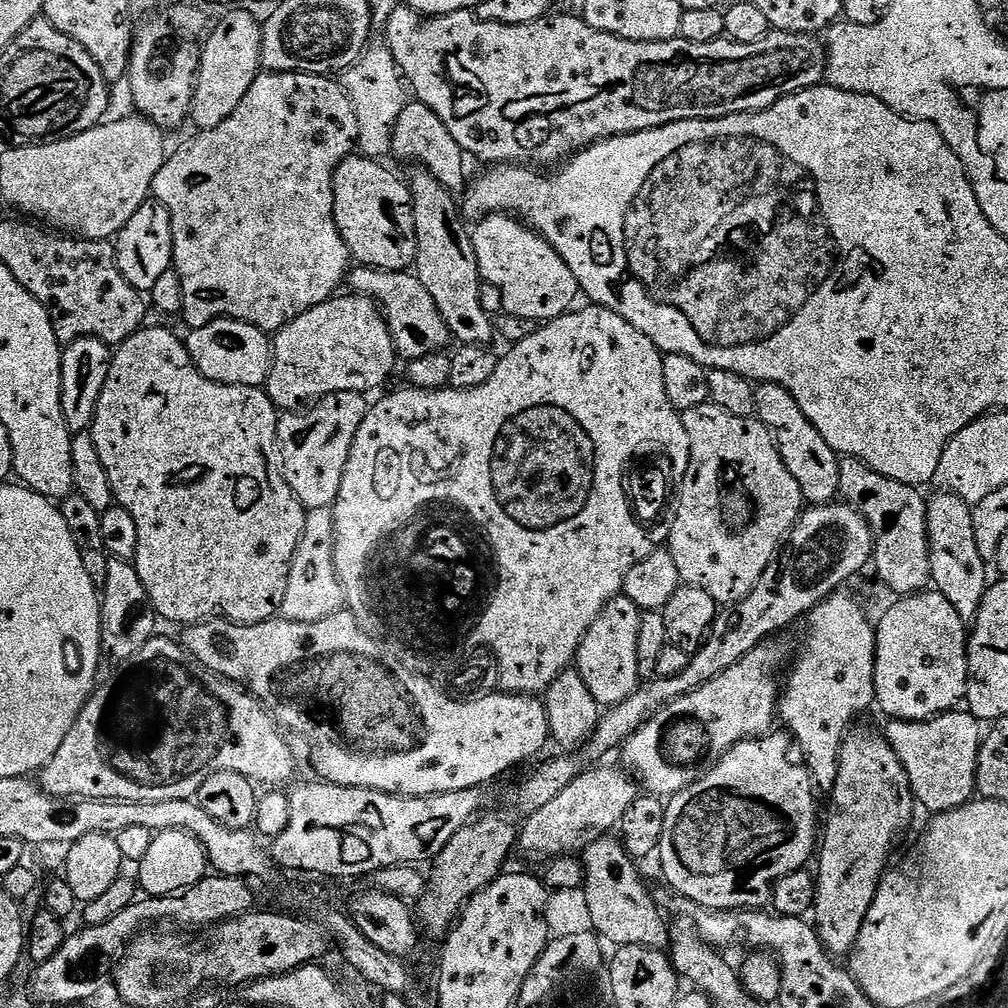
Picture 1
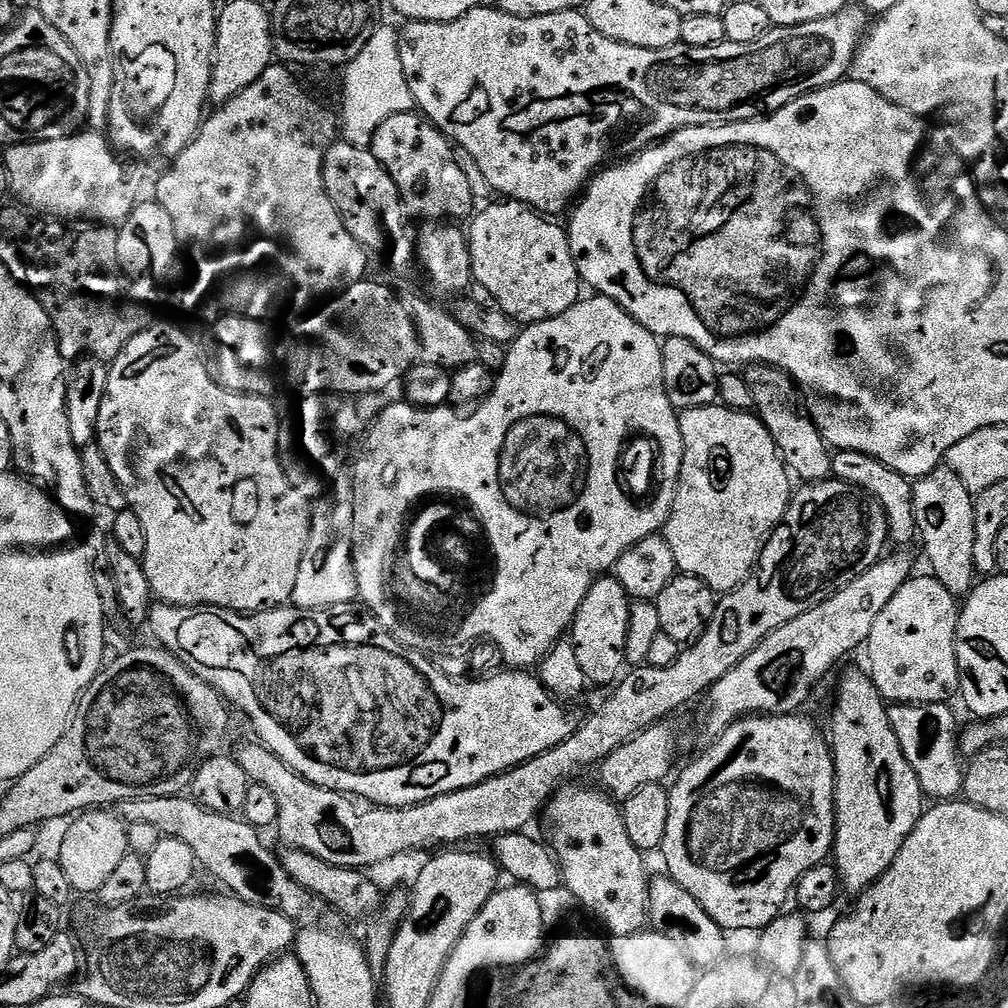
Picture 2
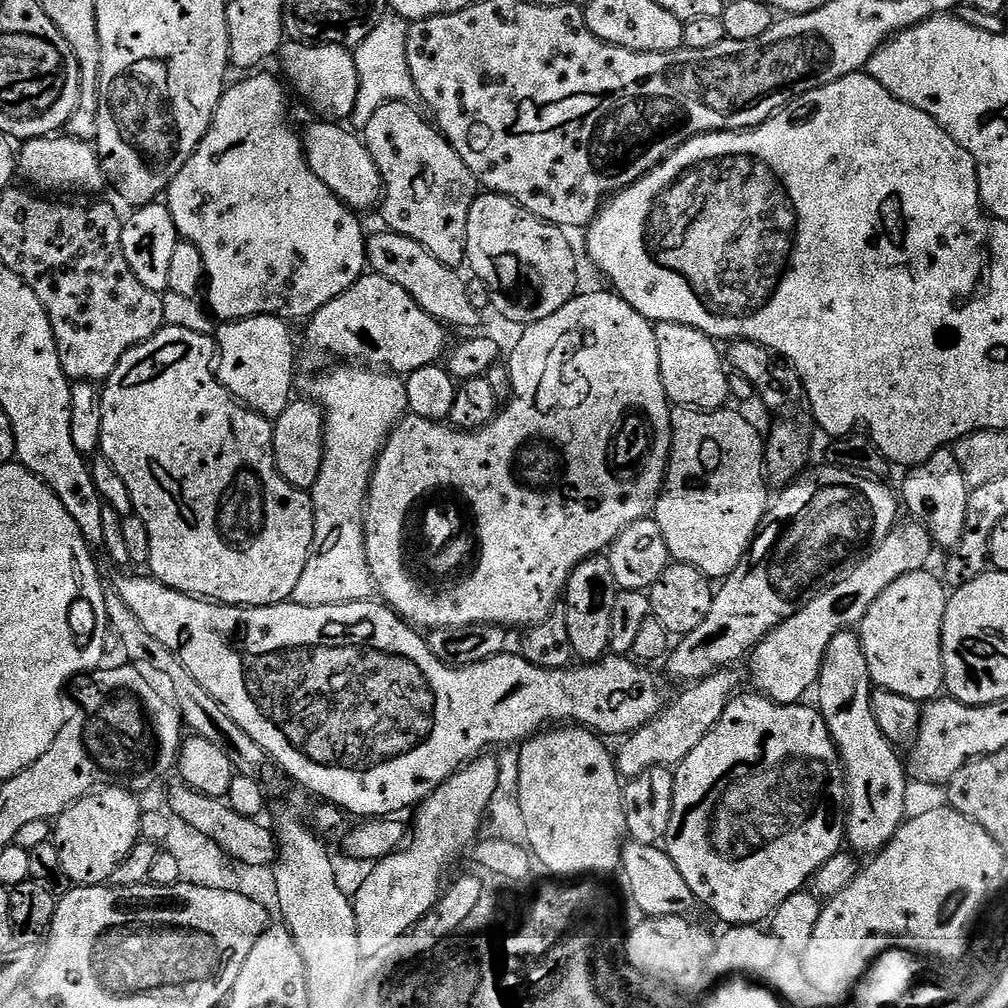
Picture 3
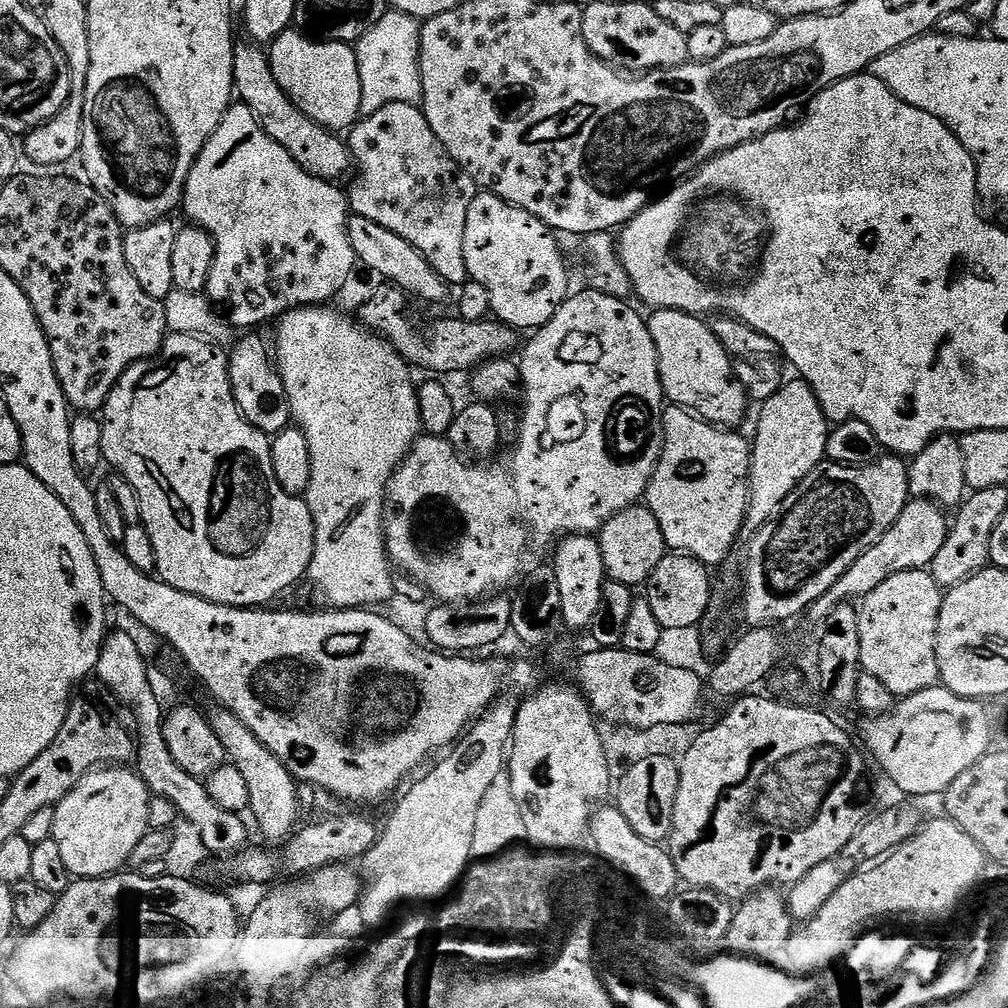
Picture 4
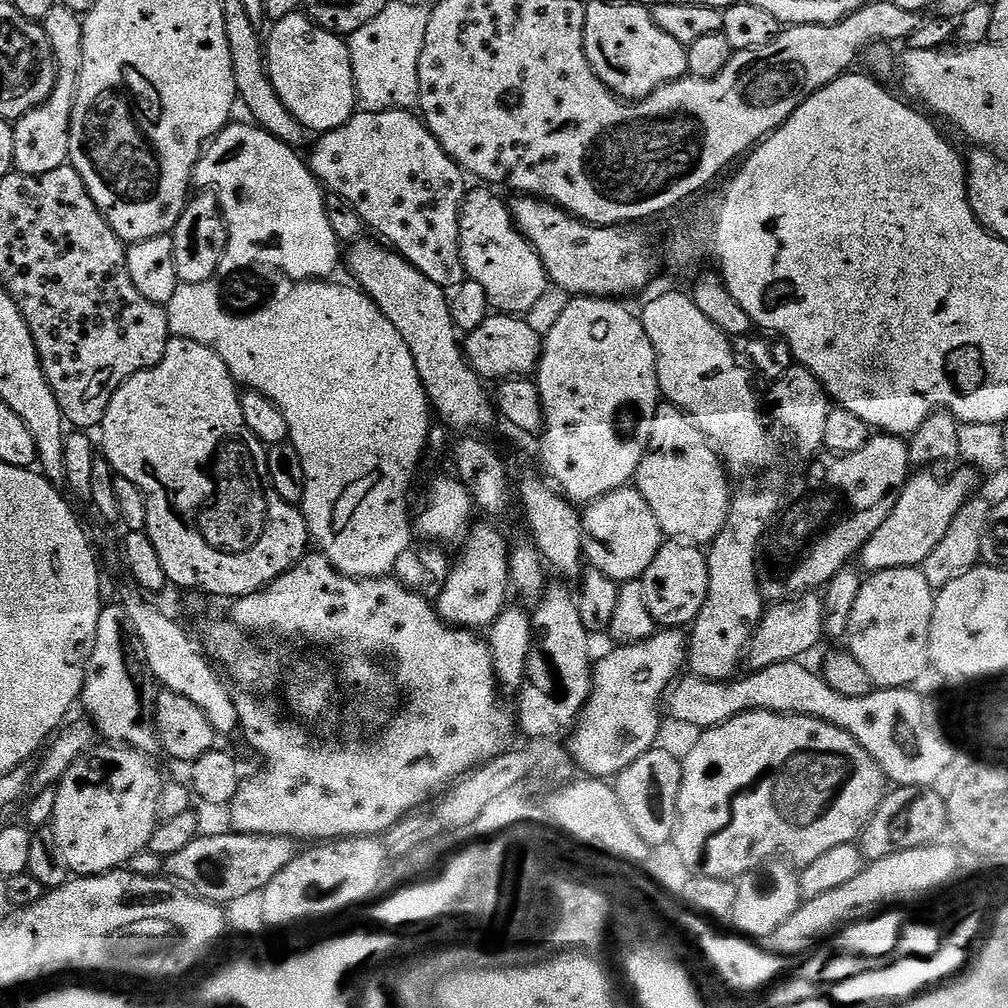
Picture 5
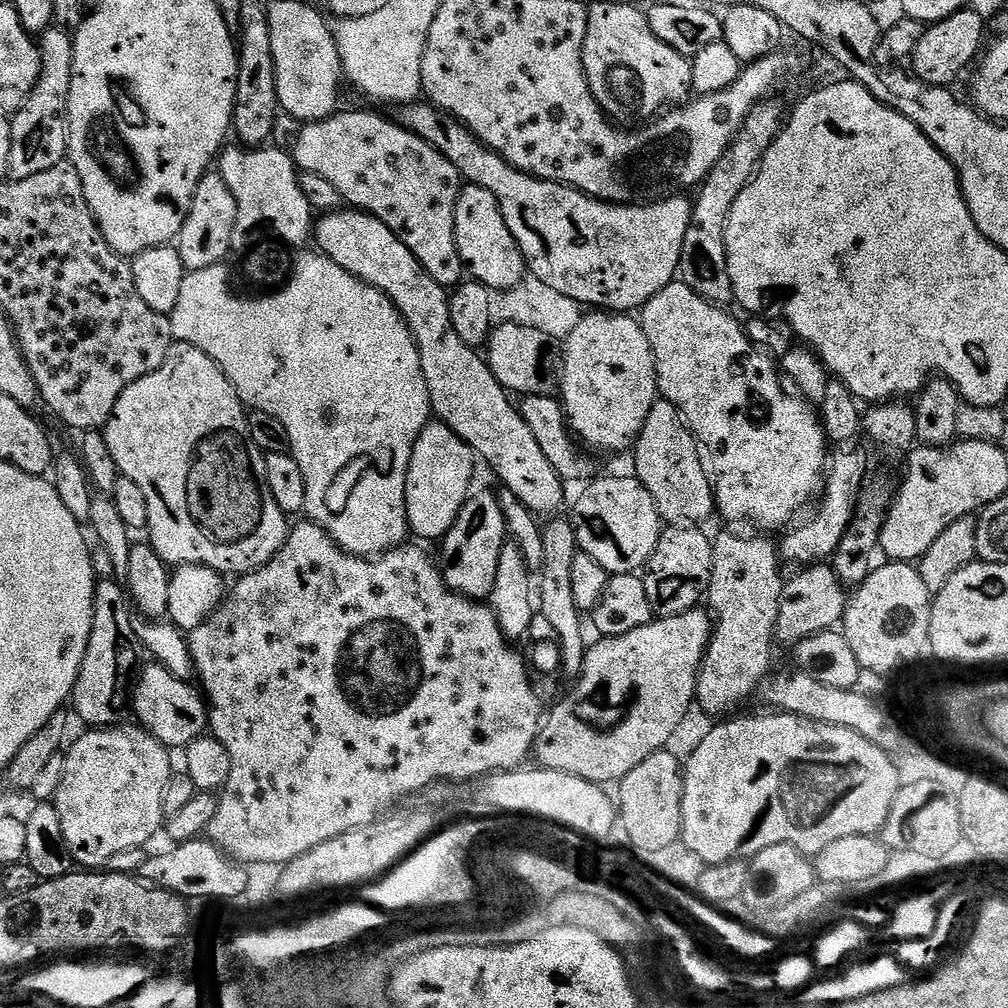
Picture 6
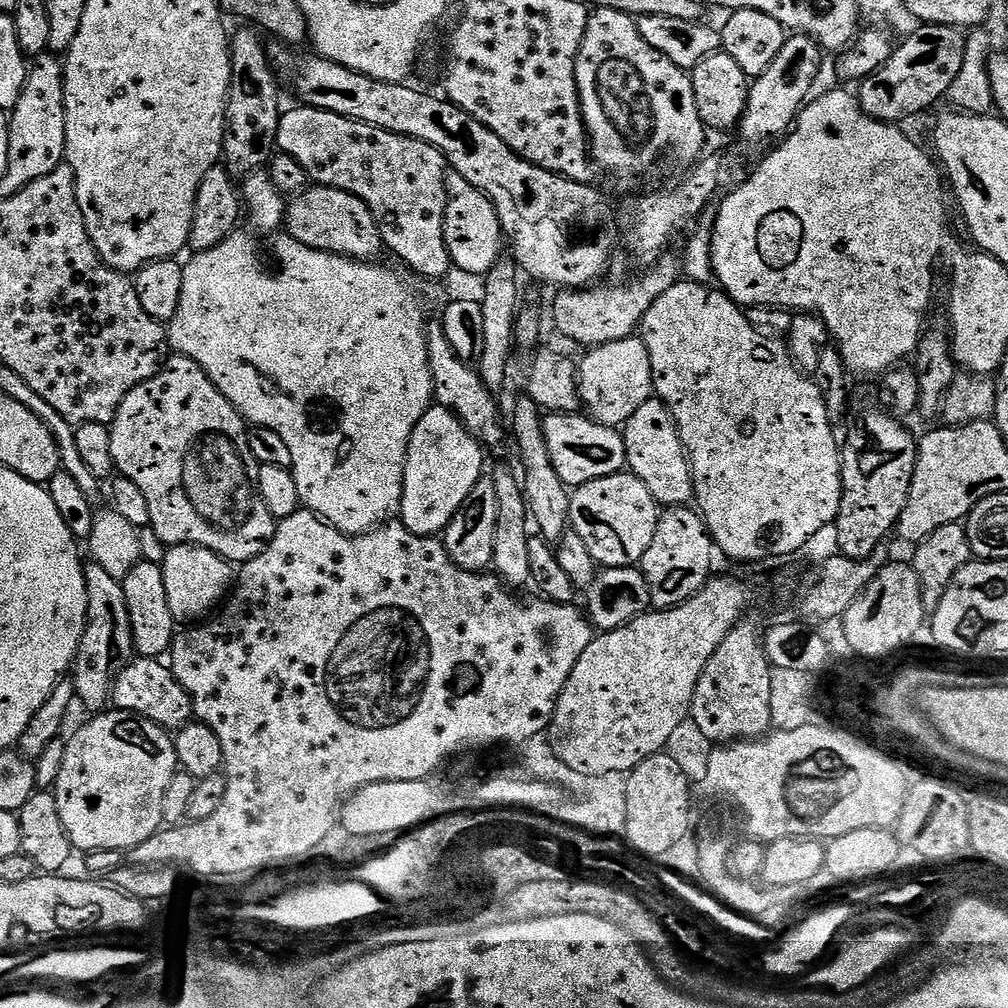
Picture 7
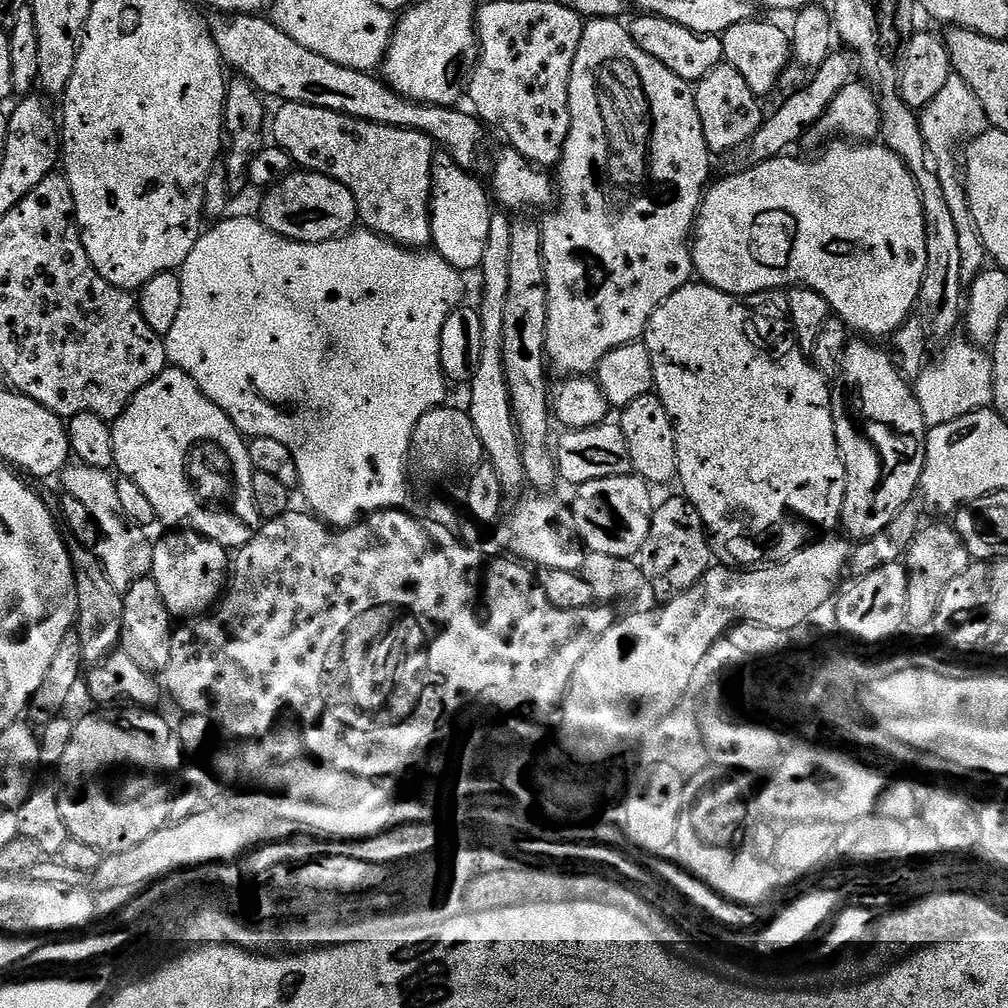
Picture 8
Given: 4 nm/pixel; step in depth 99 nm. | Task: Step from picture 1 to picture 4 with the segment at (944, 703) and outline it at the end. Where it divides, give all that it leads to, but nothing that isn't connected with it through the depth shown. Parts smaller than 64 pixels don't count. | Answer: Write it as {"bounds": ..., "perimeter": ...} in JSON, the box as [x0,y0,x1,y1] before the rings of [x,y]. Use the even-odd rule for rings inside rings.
{"bounds":[858,571,944,698],"perimeter":[[[931,571],[899,572],[882,586],[874,586],[858,604],[858,642],[862,642],[860,667],[884,683],[893,697],[903,698],[937,687],[940,671],[936,653],[938,618],[944,597]]]}

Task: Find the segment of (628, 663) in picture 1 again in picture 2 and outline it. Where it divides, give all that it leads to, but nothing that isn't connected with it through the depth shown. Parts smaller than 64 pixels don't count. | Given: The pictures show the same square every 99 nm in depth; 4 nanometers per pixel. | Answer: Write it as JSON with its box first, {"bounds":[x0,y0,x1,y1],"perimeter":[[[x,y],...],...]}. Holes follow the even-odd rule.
{"bounds":[570,574,633,686],"perimeter":[[[612,574],[601,576],[594,586],[590,586],[586,598],[582,598],[582,606],[578,606],[578,614],[570,629],[570,641],[589,685],[612,686],[621,679],[626,668],[626,630],[630,630],[632,605],[633,601],[626,594],[622,582],[618,582]]]}

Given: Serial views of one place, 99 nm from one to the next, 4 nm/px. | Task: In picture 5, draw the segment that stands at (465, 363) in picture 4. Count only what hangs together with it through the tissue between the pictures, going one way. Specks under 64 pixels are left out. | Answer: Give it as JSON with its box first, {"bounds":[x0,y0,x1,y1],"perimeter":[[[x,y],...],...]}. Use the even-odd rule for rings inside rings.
{"bounds":[463,314,542,382],"perimeter":[[[490,314],[478,330],[463,337],[464,358],[481,380],[499,382],[509,378],[528,378],[535,373],[540,362],[542,336],[524,320],[527,319],[516,314]]]}

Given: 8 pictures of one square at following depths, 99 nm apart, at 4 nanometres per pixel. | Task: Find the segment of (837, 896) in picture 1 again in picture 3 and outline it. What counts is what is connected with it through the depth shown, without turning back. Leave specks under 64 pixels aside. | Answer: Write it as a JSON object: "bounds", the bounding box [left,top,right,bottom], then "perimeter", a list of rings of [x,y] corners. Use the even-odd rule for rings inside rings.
{"bounds":[818,631,910,854],"perimeter":[[[859,631],[839,632],[830,641],[830,646],[826,646],[826,654],[822,658],[818,710],[824,715],[832,741],[840,751],[840,761],[844,764],[848,785],[846,844],[856,854],[881,852],[892,841],[909,811],[910,776],[905,761],[903,764],[896,753],[899,752],[897,745],[891,744],[886,734],[878,730],[872,709],[873,691],[870,666],[866,666],[866,654],[862,650]]]}

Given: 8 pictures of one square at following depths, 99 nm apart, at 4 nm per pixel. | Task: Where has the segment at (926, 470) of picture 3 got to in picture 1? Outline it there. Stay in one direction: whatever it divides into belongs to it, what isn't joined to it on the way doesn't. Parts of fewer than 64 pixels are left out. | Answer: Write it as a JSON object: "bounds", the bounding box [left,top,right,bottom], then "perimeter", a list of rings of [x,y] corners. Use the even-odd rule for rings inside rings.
{"bounds":[926,491,990,622],"perimeter":[[[937,491],[936,497],[928,500],[926,526],[928,527],[928,545],[930,546],[930,566],[932,567],[932,584],[958,610],[965,622],[976,619],[986,594],[990,577],[989,565],[978,554],[978,545],[974,539],[974,518],[972,510],[962,498],[953,492]]]}

